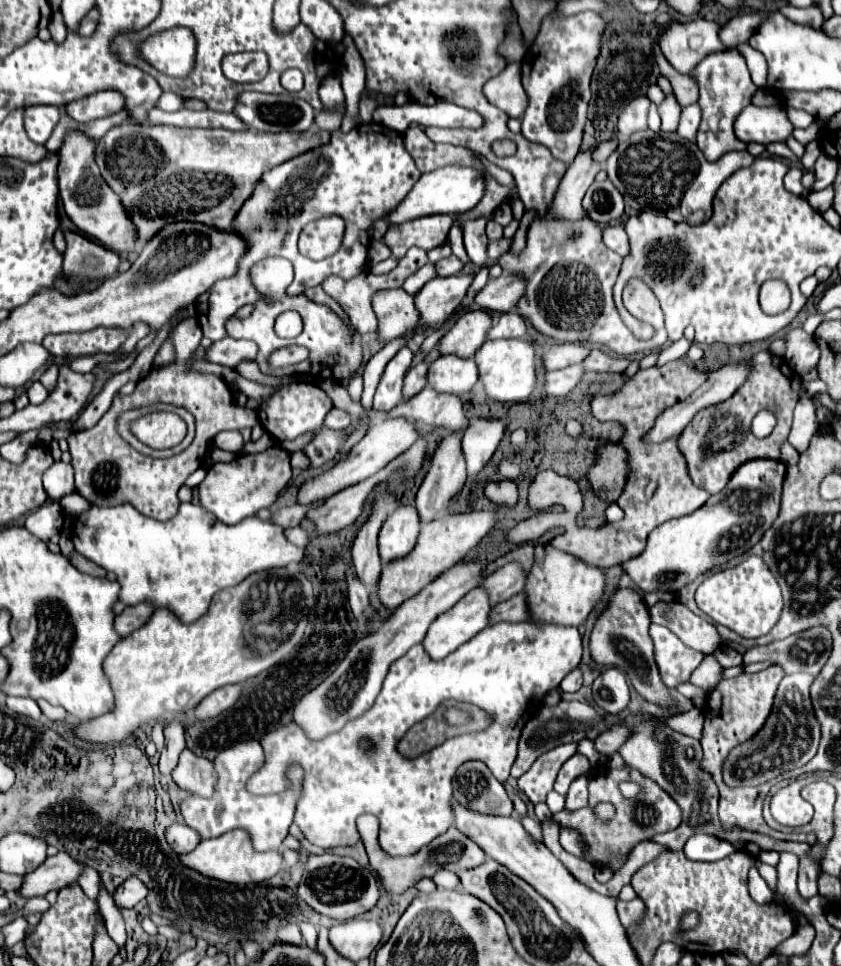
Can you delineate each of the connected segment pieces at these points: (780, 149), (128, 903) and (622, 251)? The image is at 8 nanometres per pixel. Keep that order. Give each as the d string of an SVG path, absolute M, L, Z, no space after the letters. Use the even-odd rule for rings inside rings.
M772 143L772 145L768 145L768 147L766 147L766 151L768 151L770 155L784 157L784 159L788 159L790 163L796 163L796 155L788 149L788 145L786 145L786 143Z
M130 877L122 885L116 887L116 891L114 891L114 903L116 903L118 909L132 909L146 895L148 895L148 889L144 887L144 883L140 883L140 879L132 879Z
M614 225L614 227L606 227L604 229L604 243L608 243L608 247L612 251L616 251L618 255L626 257L630 253L630 243L628 243L628 235L624 231L622 225Z

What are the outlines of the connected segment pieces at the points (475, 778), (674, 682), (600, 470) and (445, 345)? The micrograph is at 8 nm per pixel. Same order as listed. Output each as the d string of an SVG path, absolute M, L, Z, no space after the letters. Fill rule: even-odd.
M480 761L462 763L452 779L454 799L476 813L482 815L502 815L510 817L514 807L504 791L502 783L490 773L490 769Z
M650 625L650 637L654 641L654 659L662 683L666 687L678 687L680 683L686 683L692 671L704 659L704 653L692 651L688 645L676 639L672 631L660 625Z
M618 443L598 447L598 459L588 469L586 477L600 499L614 503L620 497L620 491L624 489L624 479L628 475L626 461L626 451Z
M476 309L460 315L452 329L440 339L440 355L472 357L474 351L484 343L488 329L490 317L486 311Z

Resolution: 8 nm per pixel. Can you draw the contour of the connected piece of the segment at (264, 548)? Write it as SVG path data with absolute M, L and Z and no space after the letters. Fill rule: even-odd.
M128 503L118 507L92 505L80 517L76 517L72 541L76 551L80 551L84 557L94 561L102 569L112 571L116 575L116 581L120 583L118 601L122 601L124 605L150 603L154 609L164 607L172 611L182 623L192 623L198 617L202 617L216 591L232 587L256 571L288 567L290 563L298 563L304 557L304 549L292 545L284 537L284 529L278 525L260 521L258 517L248 517L238 525L226 525L220 523L210 511L204 511L204 507L194 503L182 503L178 515L166 523L140 515Z

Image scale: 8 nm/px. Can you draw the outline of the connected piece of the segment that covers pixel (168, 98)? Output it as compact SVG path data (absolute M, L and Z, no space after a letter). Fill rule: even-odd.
M162 93L156 107L162 109L162 111L178 111L182 109L184 105L184 99L180 95L172 95L172 93Z

